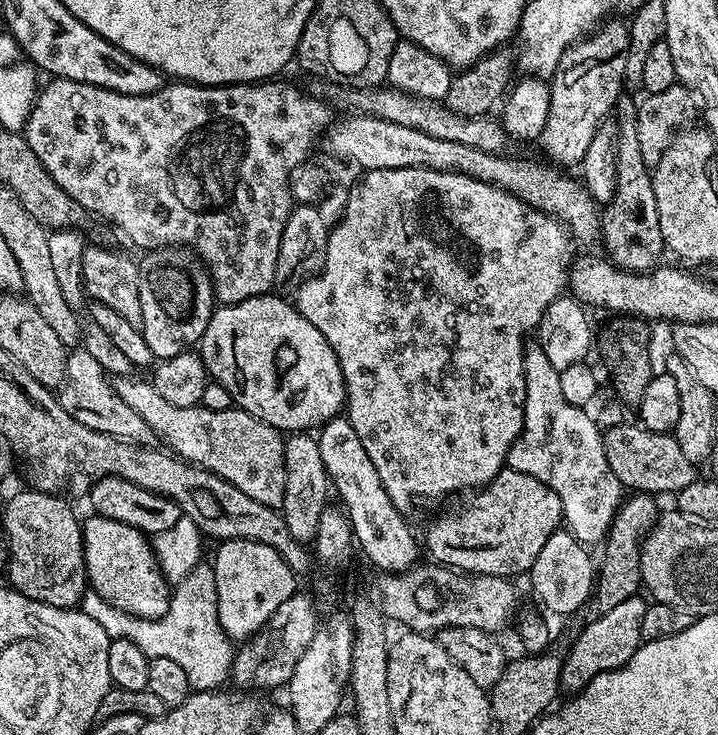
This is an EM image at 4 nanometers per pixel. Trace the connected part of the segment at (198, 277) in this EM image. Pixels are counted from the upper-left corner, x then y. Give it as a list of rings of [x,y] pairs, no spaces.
[[[183,246],[158,248],[142,260],[142,331],[157,361],[169,360],[199,345],[214,311],[212,278],[195,251]]]

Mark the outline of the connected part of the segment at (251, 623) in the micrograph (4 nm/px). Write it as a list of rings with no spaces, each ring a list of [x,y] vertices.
[[[235,540],[219,545],[216,561],[211,568],[217,582],[217,610],[224,632],[233,641],[244,642],[256,635],[269,620],[297,591],[297,577],[283,558],[270,546],[253,540]]]

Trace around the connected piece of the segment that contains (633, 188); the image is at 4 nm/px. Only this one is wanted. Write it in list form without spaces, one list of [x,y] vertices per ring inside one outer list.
[[[628,94],[616,102],[614,116],[618,130],[618,158],[616,159],[616,189],[612,201],[603,205],[599,235],[604,236],[607,259],[625,272],[647,274],[661,263],[660,255],[666,249],[662,238],[662,226],[658,226],[658,202],[654,202],[652,174],[642,162],[642,150],[638,146],[638,104]]]

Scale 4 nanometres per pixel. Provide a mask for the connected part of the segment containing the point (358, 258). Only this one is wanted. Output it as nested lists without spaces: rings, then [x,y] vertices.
[[[387,168],[386,170],[374,170],[373,172],[365,171],[361,176],[364,177],[357,184],[355,182],[351,185],[349,200],[345,206],[345,213],[342,214],[340,220],[331,225],[323,268],[320,269],[318,274],[305,279],[297,287],[301,288],[296,292],[294,303],[298,311],[307,320],[314,322],[314,326],[318,326],[318,330],[322,330],[326,342],[330,342],[330,346],[338,358],[340,369],[344,375],[346,415],[350,426],[354,426],[354,430],[358,434],[358,438],[362,441],[362,446],[366,450],[366,454],[370,454],[370,462],[374,462],[374,470],[378,470],[378,478],[382,478],[382,486],[386,486],[386,494],[390,494],[390,502],[394,502],[394,506],[400,512],[407,513],[409,511],[408,507],[415,500],[440,500],[443,496],[452,496],[455,492],[466,491],[467,488],[479,490],[485,484],[491,482],[507,465],[510,446],[514,446],[514,442],[524,425],[524,407],[526,406],[526,374],[524,373],[526,339],[524,340],[524,335],[531,328],[532,331],[539,329],[540,319],[546,314],[550,302],[554,302],[568,288],[568,269],[571,267],[574,259],[574,251],[572,252],[573,241],[570,239],[568,229],[559,220],[553,218],[553,216],[547,216],[544,212],[539,212],[536,208],[531,208],[525,200],[520,200],[514,194],[510,194],[498,186],[487,184],[478,178],[467,176],[461,172],[443,172],[442,170],[430,170],[429,168]]]

